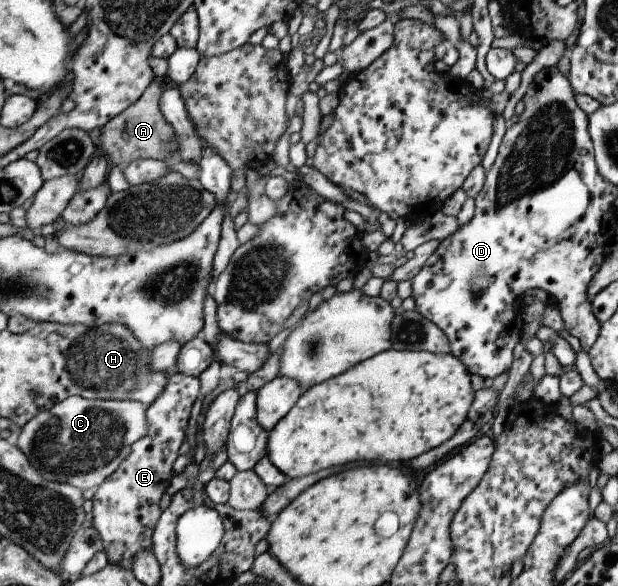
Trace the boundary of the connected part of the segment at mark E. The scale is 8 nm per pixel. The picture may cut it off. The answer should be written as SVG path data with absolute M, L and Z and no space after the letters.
M173 373L167 383L162 387L161 393L157 399L145 406L147 433L135 443L132 443L128 456L119 464L119 467L103 480L103 483L95 490L92 501L92 526L102 539L102 551L106 555L106 561L109 564L115 564L125 570L132 569L132 559L137 552L151 549L151 534L161 511L159 510L159 499L164 494L169 485L169 480L173 477L171 463L178 456L177 450L183 443L185 428L191 405L197 397L199 390L198 379L182 373Z

